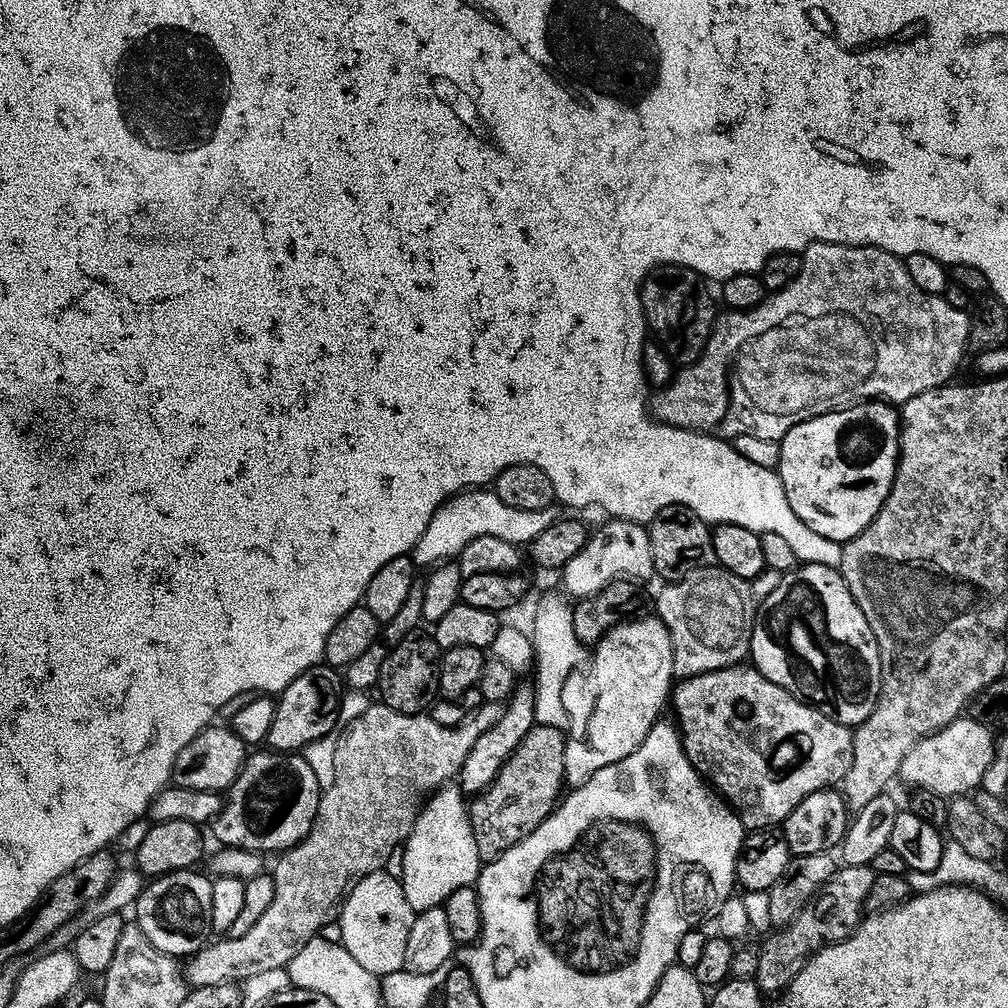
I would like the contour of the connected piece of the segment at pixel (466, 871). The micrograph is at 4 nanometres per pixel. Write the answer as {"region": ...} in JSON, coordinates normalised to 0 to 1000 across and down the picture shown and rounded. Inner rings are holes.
{"region":[[[448,780],[434,782],[422,794],[409,825],[399,838],[401,858],[396,868],[399,870],[403,895],[407,895],[412,906],[438,900],[440,893],[450,887],[450,883],[471,878],[478,860],[474,835],[464,811],[465,799],[462,794],[460,798],[461,787],[455,781],[444,781]]]}

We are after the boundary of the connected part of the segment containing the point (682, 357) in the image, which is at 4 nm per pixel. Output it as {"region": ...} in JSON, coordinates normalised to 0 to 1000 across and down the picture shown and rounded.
{"region":[[[656,262],[647,267],[635,284],[635,305],[639,311],[639,320],[642,328],[647,329],[650,336],[657,342],[668,362],[685,361],[693,354],[706,319],[712,313],[711,307],[706,307],[706,294],[698,287],[699,279],[687,266],[678,266],[676,262]]]}

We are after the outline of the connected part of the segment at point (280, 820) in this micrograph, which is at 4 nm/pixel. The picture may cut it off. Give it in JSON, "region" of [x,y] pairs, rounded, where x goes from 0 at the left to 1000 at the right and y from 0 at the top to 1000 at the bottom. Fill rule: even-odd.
{"region":[[[261,744],[245,751],[238,762],[236,772],[224,784],[222,790],[222,801],[217,808],[208,814],[210,829],[215,833],[215,838],[226,841],[242,841],[246,845],[274,845],[281,847],[286,842],[299,837],[308,827],[312,819],[312,812],[315,808],[315,796],[319,785],[319,777],[313,771],[313,766],[310,763],[308,755],[302,748],[294,746],[276,746],[273,744]]]}

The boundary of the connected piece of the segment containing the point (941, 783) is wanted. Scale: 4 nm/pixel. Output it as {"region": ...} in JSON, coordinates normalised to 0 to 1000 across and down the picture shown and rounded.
{"region":[[[963,712],[943,714],[936,722],[924,726],[905,741],[903,748],[899,748],[895,756],[892,773],[906,778],[904,780],[906,783],[918,782],[938,792],[963,787],[973,781],[975,769],[983,758],[986,749],[984,730],[985,723],[970,714]]]}

